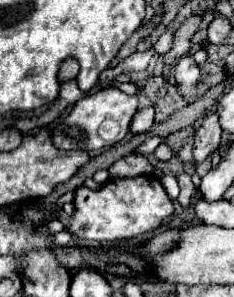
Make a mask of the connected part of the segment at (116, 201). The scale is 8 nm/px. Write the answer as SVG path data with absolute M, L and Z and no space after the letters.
M155 176L111 178L97 190L81 186L75 190L73 204L75 214L71 218L69 232L89 242L131 240L135 236L157 230L161 222L173 214L173 202Z

